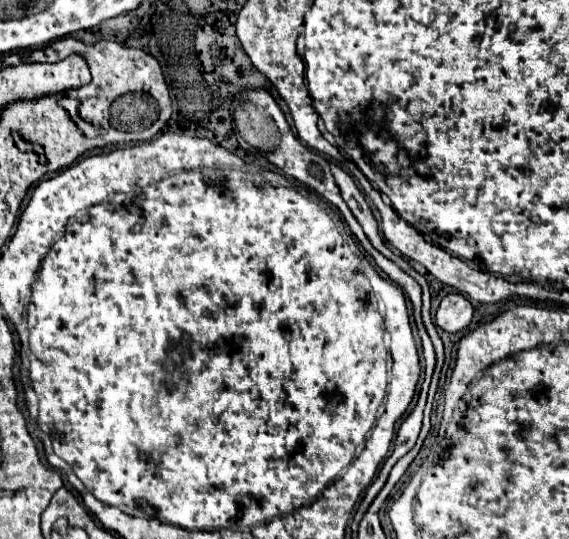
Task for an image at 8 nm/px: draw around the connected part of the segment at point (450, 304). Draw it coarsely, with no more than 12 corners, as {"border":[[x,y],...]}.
{"border":[[447,294],[435,314],[445,332],[467,328],[473,316],[463,294]]}

